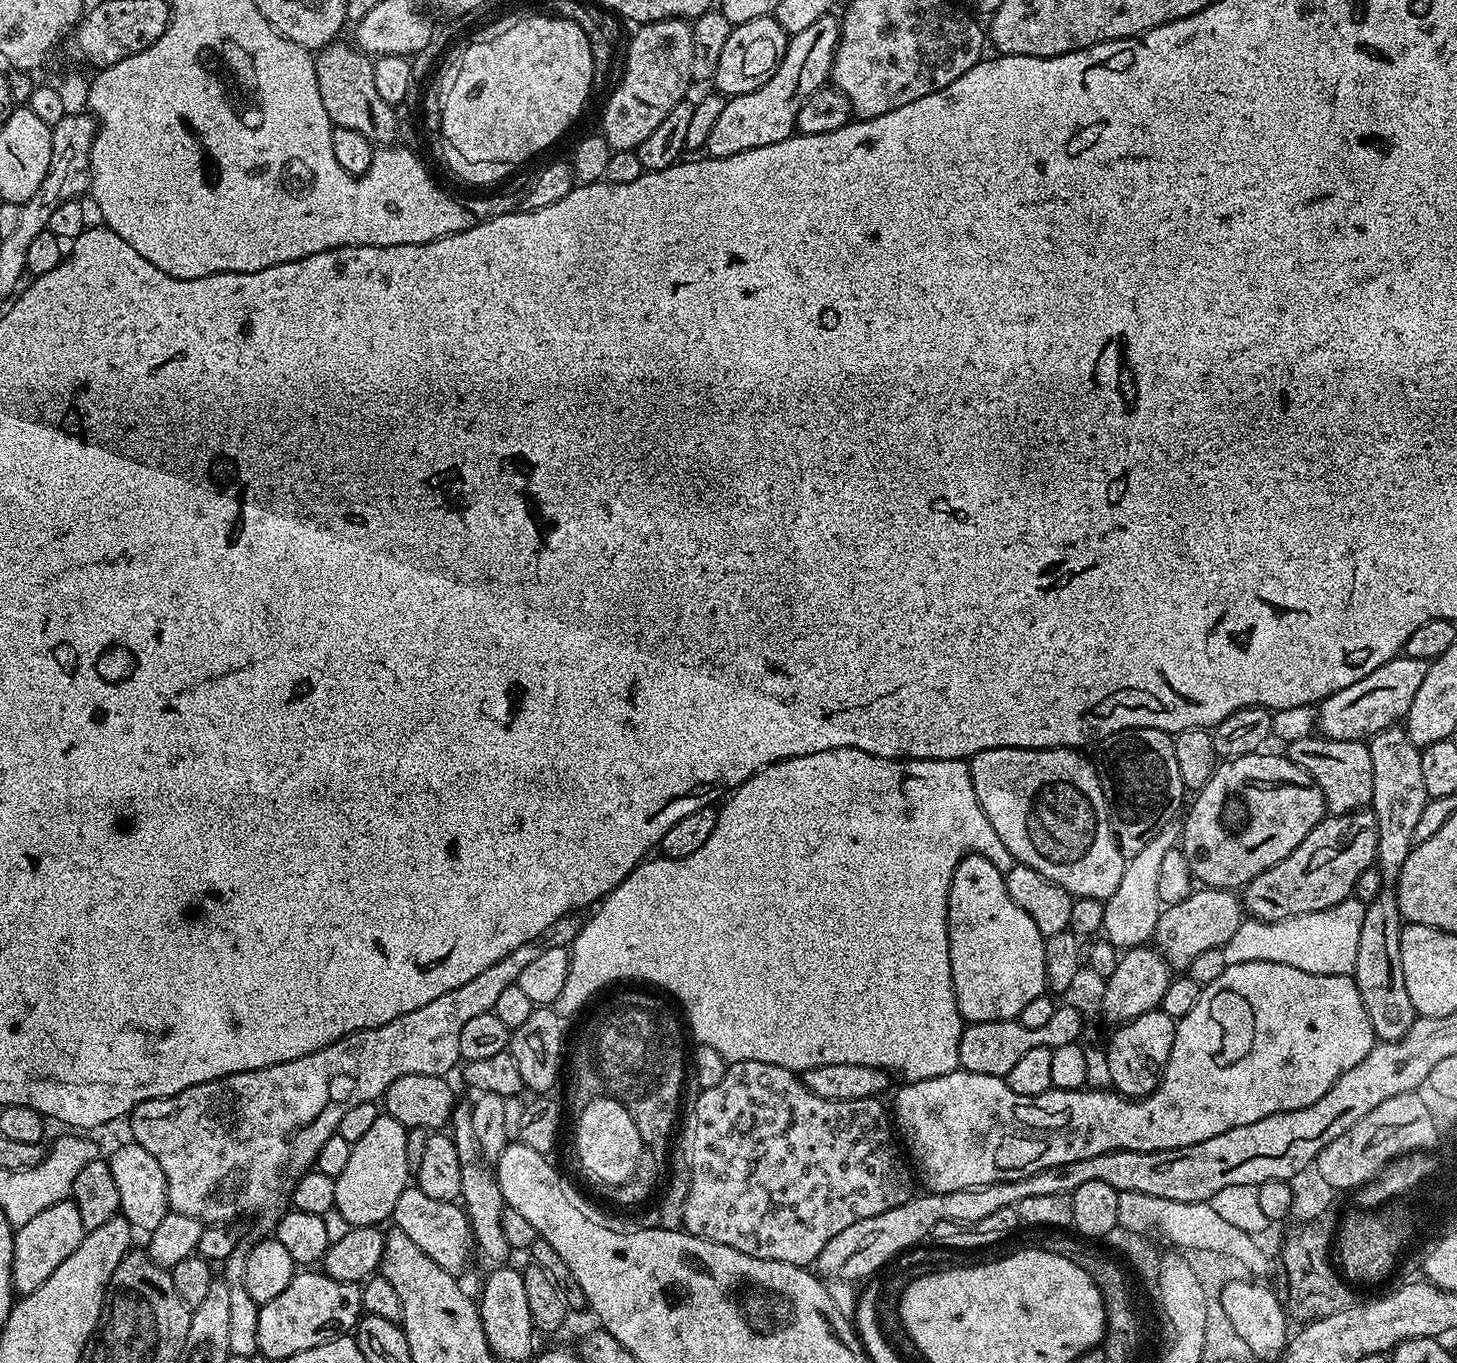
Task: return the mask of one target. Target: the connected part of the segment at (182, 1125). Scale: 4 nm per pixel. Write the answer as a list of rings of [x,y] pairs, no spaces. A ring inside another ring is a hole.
[[[572,914],[564,916],[537,940],[518,946],[518,950],[510,950],[510,954],[494,962],[490,970],[482,970],[478,978],[470,978],[466,986],[458,986],[458,990],[450,990],[450,994],[442,994],[442,998],[434,998],[434,1002],[426,1002],[426,1006],[418,1006],[418,1010],[410,1010],[410,1014],[402,1014],[402,1018],[394,1018],[394,1022],[352,1032],[314,1054],[306,1054],[290,1062],[230,1074],[190,1086],[176,1096],[154,1098],[139,1104],[130,1114],[133,1138],[135,1143],[150,1150],[158,1166],[162,1166],[166,1174],[169,1209],[198,1219],[205,1226],[228,1226],[239,1216],[256,1216],[262,1227],[275,1229],[289,1203],[296,1177],[303,1176],[315,1165],[322,1142],[336,1135],[336,1127],[338,1122],[342,1122],[346,1110],[350,1110],[350,1106],[358,1106],[358,1102],[379,1101],[390,1082],[406,1074],[447,1077],[448,1071],[461,1063],[458,1037],[462,1034],[462,1026],[466,1026],[466,1022],[477,1014],[491,1012],[502,990],[514,984],[518,974],[522,974],[522,969],[534,962],[534,958],[548,948],[571,946],[580,932],[576,918]]]

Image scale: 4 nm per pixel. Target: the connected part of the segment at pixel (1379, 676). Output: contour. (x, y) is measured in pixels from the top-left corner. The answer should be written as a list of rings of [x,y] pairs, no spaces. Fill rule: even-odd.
[[[1406,655],[1394,657],[1390,662],[1378,666],[1374,674],[1366,674],[1354,686],[1338,690],[1321,700],[1316,708],[1316,728],[1325,740],[1363,740],[1365,742],[1377,736],[1382,730],[1399,725],[1414,702],[1414,694],[1422,687],[1422,678],[1426,678],[1429,661],[1410,658]]]

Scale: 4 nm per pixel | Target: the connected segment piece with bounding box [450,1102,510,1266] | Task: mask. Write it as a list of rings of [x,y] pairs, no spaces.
[[[468,1102],[457,1103],[452,1110],[450,1121],[450,1135],[454,1142],[454,1150],[458,1150],[458,1162],[462,1166],[462,1190],[460,1200],[466,1217],[466,1224],[472,1227],[470,1233],[475,1247],[491,1263],[496,1266],[503,1265],[510,1249],[506,1237],[502,1234],[502,1214],[506,1207],[502,1198],[502,1190],[498,1186],[495,1173],[489,1168],[480,1155],[480,1147],[474,1138],[474,1122],[472,1121],[472,1105]]]

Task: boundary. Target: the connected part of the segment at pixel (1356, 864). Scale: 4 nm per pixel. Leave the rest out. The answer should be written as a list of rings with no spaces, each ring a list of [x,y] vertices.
[[[1371,810],[1347,812],[1341,816],[1325,815],[1289,856],[1244,885],[1242,903],[1245,913],[1258,920],[1285,920],[1298,914],[1310,914],[1326,910],[1330,906],[1338,906],[1338,902],[1349,899],[1355,893],[1360,875],[1375,865],[1377,850],[1378,826]]]

